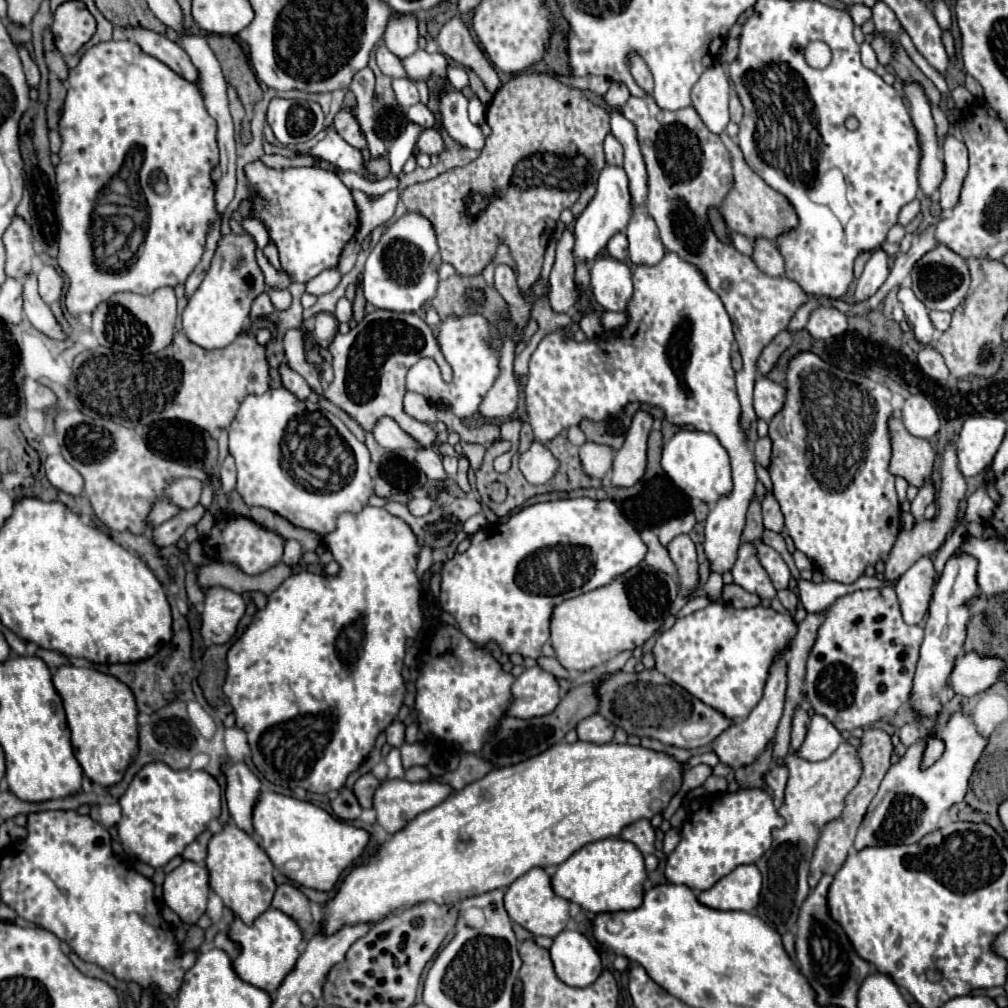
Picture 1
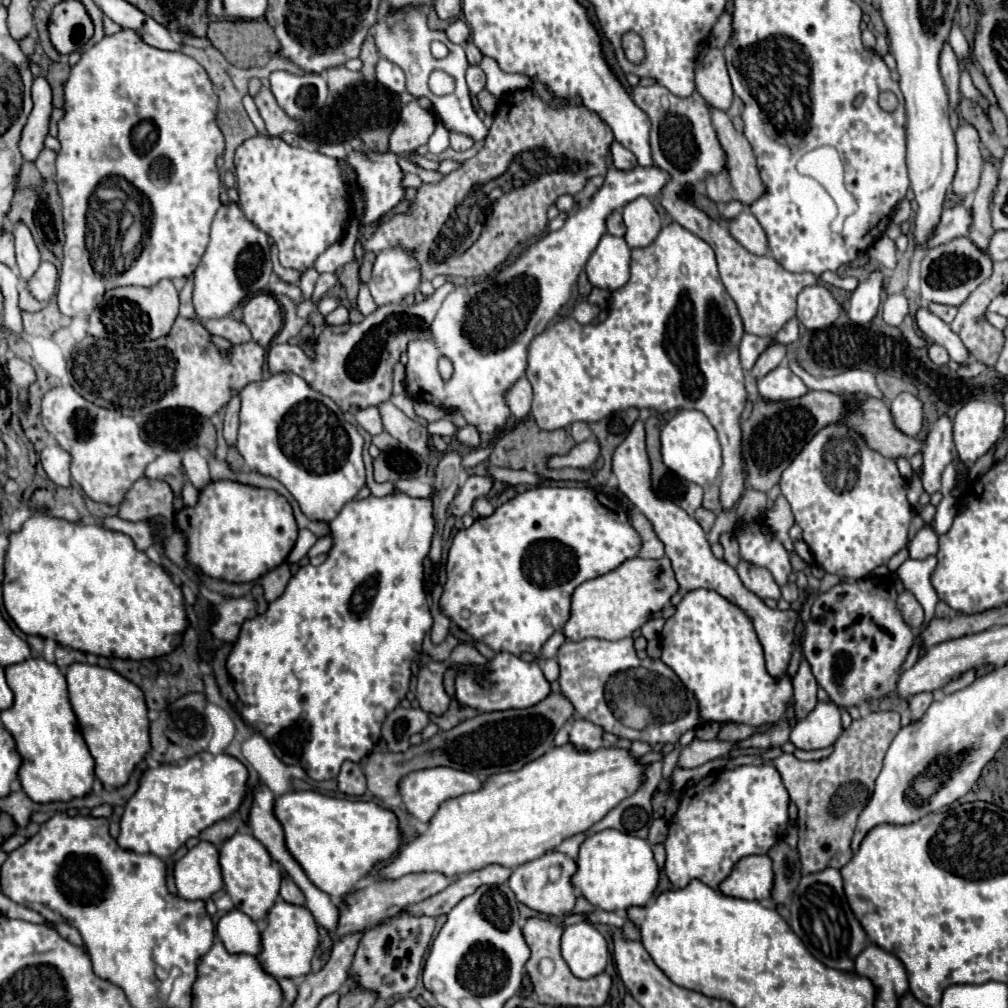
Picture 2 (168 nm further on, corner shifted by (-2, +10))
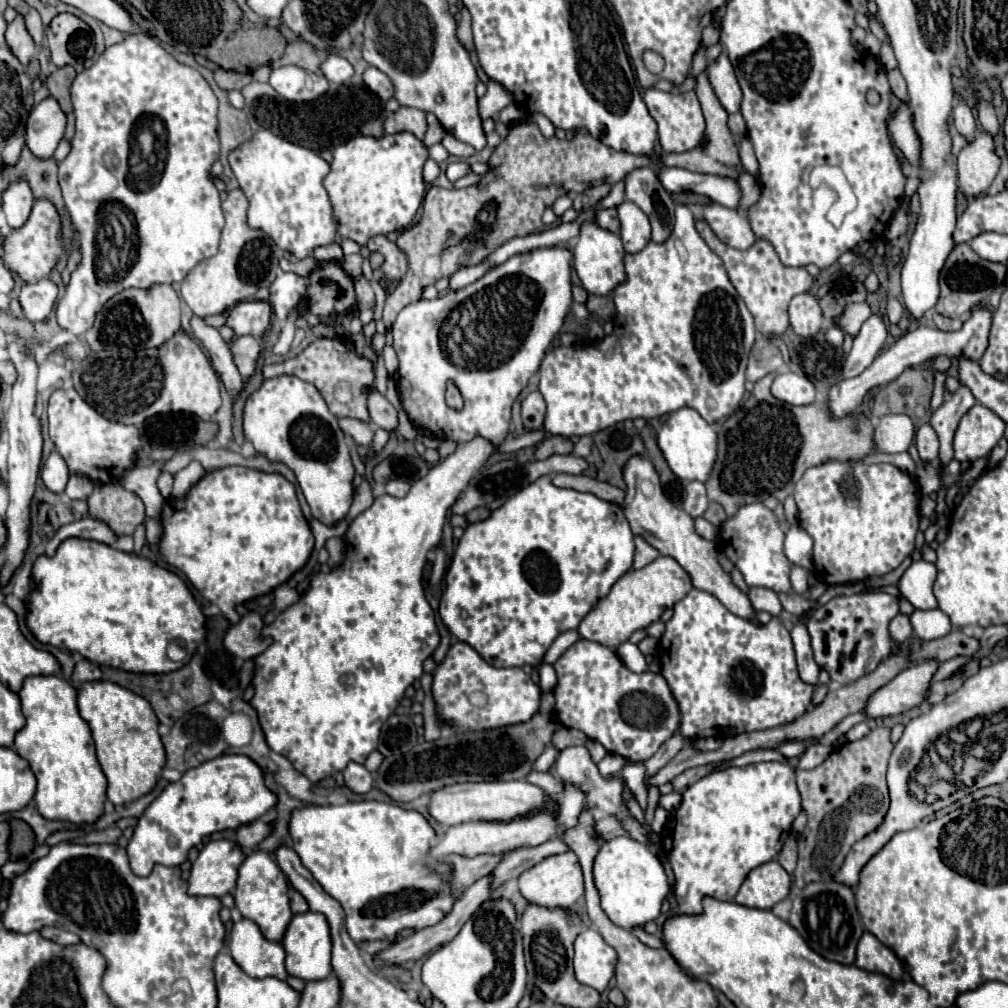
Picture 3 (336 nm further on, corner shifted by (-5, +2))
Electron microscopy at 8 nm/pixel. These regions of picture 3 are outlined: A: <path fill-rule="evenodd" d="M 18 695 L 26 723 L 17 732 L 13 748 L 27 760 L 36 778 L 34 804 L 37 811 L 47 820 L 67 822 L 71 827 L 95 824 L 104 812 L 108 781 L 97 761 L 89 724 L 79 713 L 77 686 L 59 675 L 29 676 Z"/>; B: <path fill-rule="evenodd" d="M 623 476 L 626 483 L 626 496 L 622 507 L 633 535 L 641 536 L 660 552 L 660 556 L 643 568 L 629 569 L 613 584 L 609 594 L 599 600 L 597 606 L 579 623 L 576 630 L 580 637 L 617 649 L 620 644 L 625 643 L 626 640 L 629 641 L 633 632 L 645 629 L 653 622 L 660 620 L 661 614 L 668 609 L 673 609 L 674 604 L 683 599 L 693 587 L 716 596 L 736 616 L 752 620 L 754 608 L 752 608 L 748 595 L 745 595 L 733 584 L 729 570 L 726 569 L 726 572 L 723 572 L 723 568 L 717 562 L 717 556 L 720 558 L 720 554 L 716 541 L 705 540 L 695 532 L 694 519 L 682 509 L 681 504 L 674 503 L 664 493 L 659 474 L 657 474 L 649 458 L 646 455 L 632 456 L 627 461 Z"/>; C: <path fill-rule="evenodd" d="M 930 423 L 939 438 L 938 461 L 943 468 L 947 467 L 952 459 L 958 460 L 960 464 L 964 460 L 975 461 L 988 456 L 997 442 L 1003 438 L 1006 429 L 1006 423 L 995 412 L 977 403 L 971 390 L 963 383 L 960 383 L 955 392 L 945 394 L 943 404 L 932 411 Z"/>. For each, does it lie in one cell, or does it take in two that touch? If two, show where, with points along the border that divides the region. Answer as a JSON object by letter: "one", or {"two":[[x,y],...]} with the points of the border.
{"A":"one","B":{"two":[[660,555],[670,555],[690,576],[693,586]]},"C":{"two":[[976,403],[960,418],[955,428],[952,440],[954,458]]}}

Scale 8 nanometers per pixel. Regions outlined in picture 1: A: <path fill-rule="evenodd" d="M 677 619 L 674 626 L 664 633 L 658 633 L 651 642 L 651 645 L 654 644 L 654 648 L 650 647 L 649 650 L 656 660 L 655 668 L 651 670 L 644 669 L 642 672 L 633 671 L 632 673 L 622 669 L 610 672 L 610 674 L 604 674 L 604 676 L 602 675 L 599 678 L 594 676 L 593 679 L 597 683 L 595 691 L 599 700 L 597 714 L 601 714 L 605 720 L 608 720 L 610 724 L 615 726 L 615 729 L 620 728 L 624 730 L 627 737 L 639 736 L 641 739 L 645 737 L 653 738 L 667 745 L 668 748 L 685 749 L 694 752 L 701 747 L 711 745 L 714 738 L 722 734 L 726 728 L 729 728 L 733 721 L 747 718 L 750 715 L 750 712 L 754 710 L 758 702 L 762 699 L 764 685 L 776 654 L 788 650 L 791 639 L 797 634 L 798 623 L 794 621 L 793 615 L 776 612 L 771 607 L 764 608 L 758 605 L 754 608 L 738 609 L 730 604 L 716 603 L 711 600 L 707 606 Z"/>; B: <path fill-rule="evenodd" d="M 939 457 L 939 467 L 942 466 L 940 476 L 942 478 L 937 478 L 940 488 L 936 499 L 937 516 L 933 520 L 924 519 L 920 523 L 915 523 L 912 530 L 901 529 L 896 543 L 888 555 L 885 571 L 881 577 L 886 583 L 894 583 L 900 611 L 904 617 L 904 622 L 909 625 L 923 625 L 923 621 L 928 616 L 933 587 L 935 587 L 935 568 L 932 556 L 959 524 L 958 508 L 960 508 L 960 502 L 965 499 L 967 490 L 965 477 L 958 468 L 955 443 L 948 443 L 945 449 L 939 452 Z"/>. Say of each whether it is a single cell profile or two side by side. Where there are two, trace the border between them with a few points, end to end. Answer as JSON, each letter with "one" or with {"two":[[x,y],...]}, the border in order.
{"A":{"two":[[655,669],[683,687],[691,695],[717,709],[732,721]]},"B":{"two":[[931,556],[924,555],[919,557],[893,582]]}}

